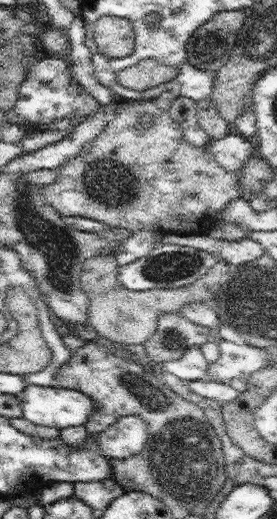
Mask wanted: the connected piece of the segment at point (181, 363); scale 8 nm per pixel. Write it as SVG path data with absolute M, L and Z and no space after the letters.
M194 346L188 348L181 358L163 363L163 369L182 379L183 382L187 382L207 379L208 365L200 347Z

